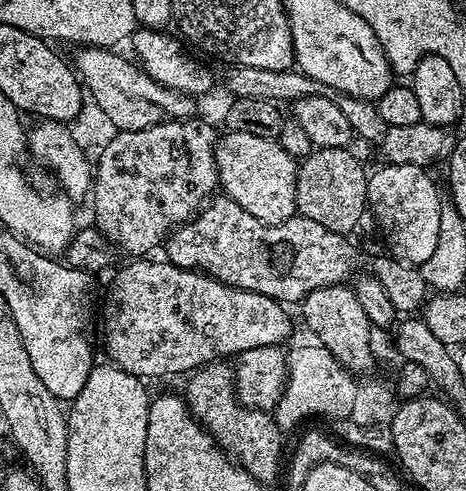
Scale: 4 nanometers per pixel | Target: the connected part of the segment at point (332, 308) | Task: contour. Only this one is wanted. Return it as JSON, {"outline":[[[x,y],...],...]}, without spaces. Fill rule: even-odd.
{"outline":[[[334,284],[325,286],[321,290],[313,290],[301,301],[303,307],[303,320],[312,332],[314,339],[333,358],[341,368],[346,368],[352,374],[367,372],[371,368],[371,332],[373,326],[361,306],[357,302],[354,287],[347,284]]]}

